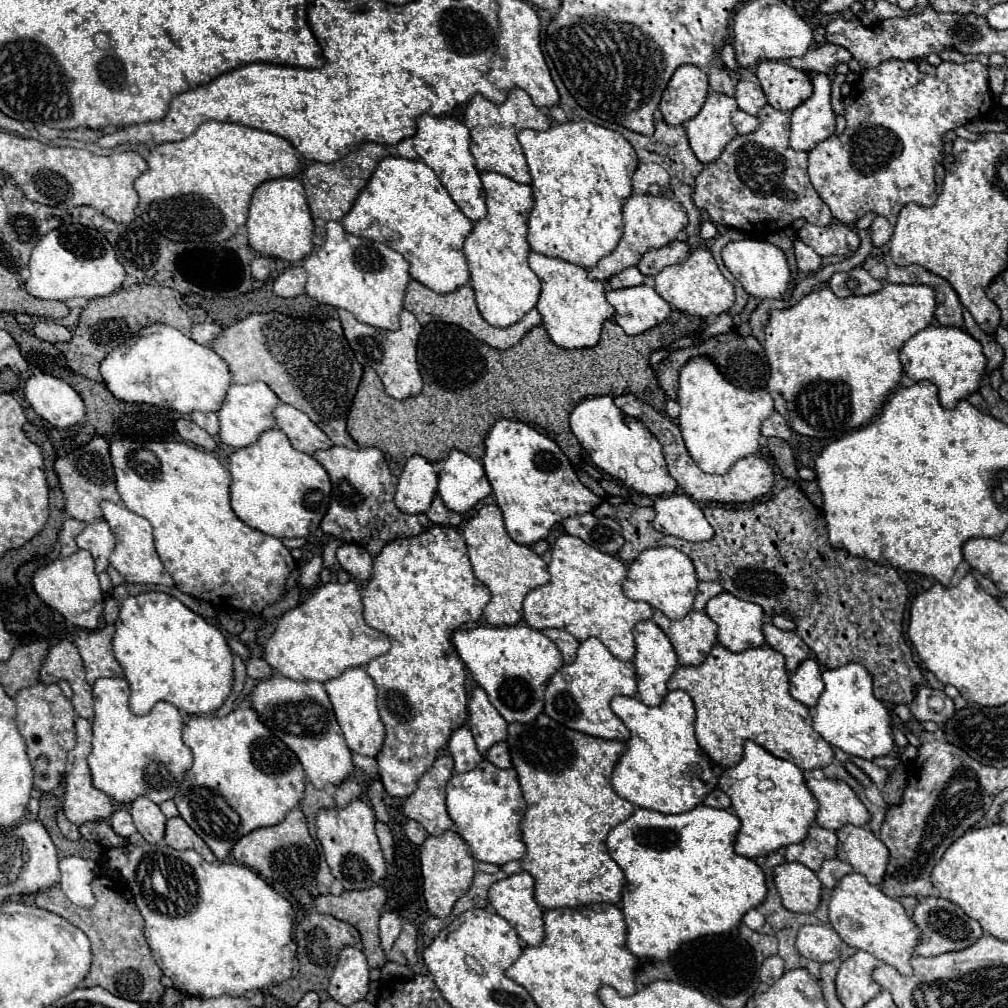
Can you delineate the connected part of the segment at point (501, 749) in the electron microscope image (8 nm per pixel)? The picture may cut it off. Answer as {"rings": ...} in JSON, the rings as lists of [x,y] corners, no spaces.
{"rings":[[[504,741],[492,745],[492,747],[486,751],[484,759],[490,761],[492,765],[500,767],[500,769],[508,769],[508,767],[512,767],[512,763],[510,763],[510,753],[508,753],[508,747],[506,747]]]}

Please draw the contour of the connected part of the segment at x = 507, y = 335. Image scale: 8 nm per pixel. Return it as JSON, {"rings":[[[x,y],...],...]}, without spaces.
{"rings":[[[412,279],[410,285],[408,285],[408,291],[406,291],[406,297],[404,297],[404,307],[406,307],[408,311],[412,311],[412,313],[416,315],[416,319],[418,319],[422,325],[426,325],[426,323],[430,323],[430,321],[452,323],[452,325],[458,325],[458,327],[470,331],[476,339],[480,339],[480,341],[484,341],[484,343],[488,343],[490,347],[496,347],[496,349],[514,347],[514,345],[522,339],[522,335],[524,335],[526,331],[530,331],[530,327],[536,327],[536,325],[542,323],[540,313],[538,313],[536,309],[532,309],[532,311],[526,313],[518,323],[514,323],[514,325],[510,325],[510,327],[506,327],[506,329],[496,329],[496,327],[488,325],[488,323],[482,319],[482,315],[480,315],[480,311],[478,311],[478,307],[476,307],[474,291],[472,291],[470,285],[462,285],[462,287],[456,289],[454,293],[438,295],[438,293],[434,293],[432,289],[428,289],[426,285],[422,285],[422,283],[418,283],[418,281]]]}

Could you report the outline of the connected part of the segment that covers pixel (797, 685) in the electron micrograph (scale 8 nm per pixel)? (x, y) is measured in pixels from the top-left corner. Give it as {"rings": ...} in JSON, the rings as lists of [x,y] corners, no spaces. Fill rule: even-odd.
{"rings":[[[814,659],[802,661],[800,667],[794,673],[790,673],[790,695],[806,707],[814,707],[822,691],[824,683],[820,677],[820,667]]]}

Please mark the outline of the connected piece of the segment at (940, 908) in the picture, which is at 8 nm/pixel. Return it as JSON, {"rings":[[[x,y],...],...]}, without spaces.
{"rings":[[[924,897],[916,905],[912,919],[914,919],[916,927],[922,931],[914,953],[922,955],[922,957],[932,957],[932,955],[948,953],[948,951],[966,949],[982,935],[982,927],[980,927],[978,921],[970,919],[956,903],[952,903],[948,899],[942,899],[942,897]]]}

